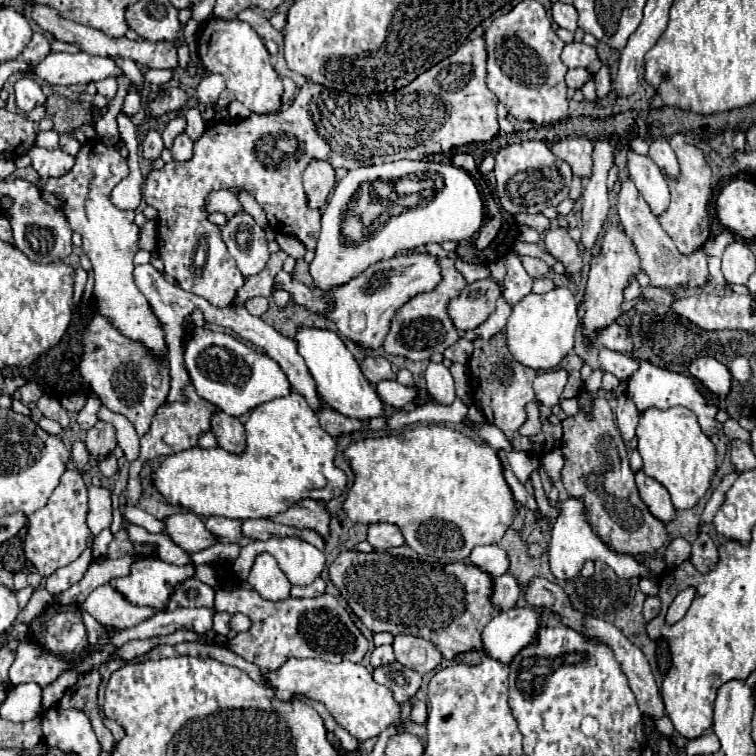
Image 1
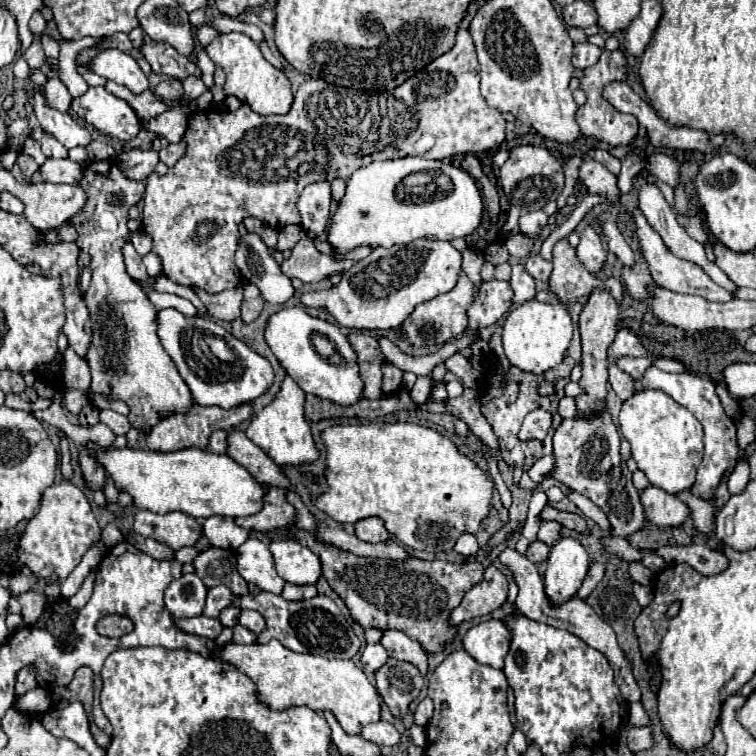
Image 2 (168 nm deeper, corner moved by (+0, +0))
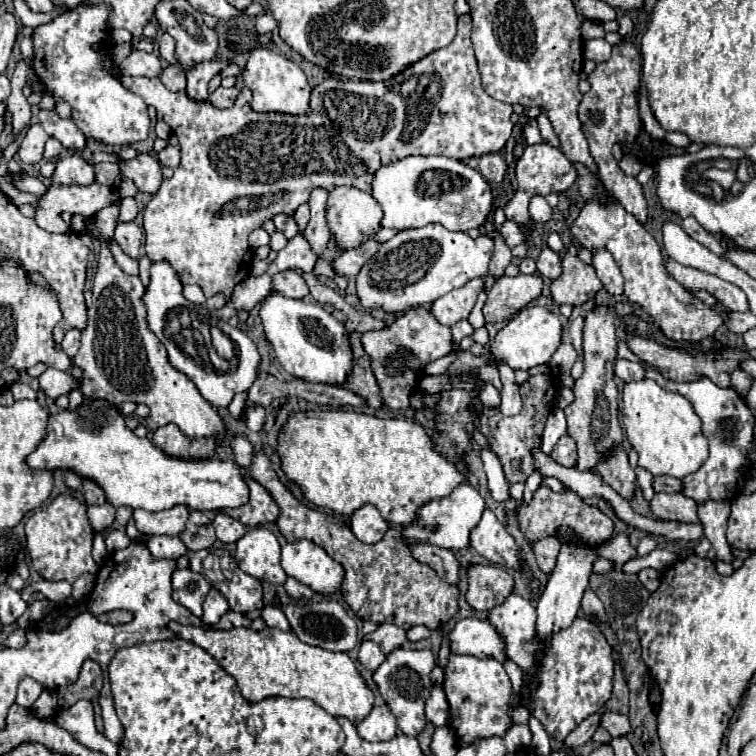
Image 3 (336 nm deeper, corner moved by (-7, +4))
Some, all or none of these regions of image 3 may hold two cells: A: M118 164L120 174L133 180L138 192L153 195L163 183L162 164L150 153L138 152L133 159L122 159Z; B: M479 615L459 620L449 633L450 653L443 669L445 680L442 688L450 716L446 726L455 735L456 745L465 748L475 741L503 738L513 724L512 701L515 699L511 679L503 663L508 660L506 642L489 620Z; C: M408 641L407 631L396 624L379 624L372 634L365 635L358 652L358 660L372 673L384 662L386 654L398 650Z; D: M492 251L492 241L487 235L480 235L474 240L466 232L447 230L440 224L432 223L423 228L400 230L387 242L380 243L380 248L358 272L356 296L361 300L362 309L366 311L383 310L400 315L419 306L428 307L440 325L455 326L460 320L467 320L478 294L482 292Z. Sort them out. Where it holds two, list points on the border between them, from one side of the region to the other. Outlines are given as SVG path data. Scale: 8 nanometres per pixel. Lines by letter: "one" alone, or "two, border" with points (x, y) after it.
A: one
B: two, border (450, 652), (469, 653), (482, 658), (492, 657), (502, 663)
C: two, border (364, 639), (368, 638), (374, 641), (385, 655)
D: two, border (482, 279), (480, 277), (469, 279), (463, 285), (437, 297), (427, 306)

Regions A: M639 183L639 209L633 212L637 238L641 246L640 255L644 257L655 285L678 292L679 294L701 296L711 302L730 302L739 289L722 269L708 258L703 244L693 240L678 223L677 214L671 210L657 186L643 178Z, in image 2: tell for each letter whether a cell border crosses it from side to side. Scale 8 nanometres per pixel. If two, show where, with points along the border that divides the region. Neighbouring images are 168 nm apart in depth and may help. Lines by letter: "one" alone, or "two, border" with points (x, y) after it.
A: two, border (639, 208), (647, 223), (677, 257), (695, 263), (711, 279), (733, 296)

